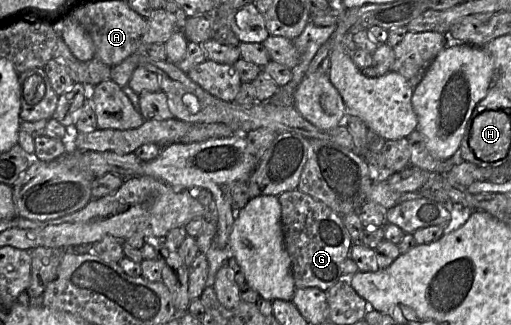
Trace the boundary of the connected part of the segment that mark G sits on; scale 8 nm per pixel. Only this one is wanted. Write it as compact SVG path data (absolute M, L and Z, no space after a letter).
M298 189L281 193L278 200L284 245L291 259L296 288L317 287L326 291L344 280L345 261L354 242L344 225L343 215Z

